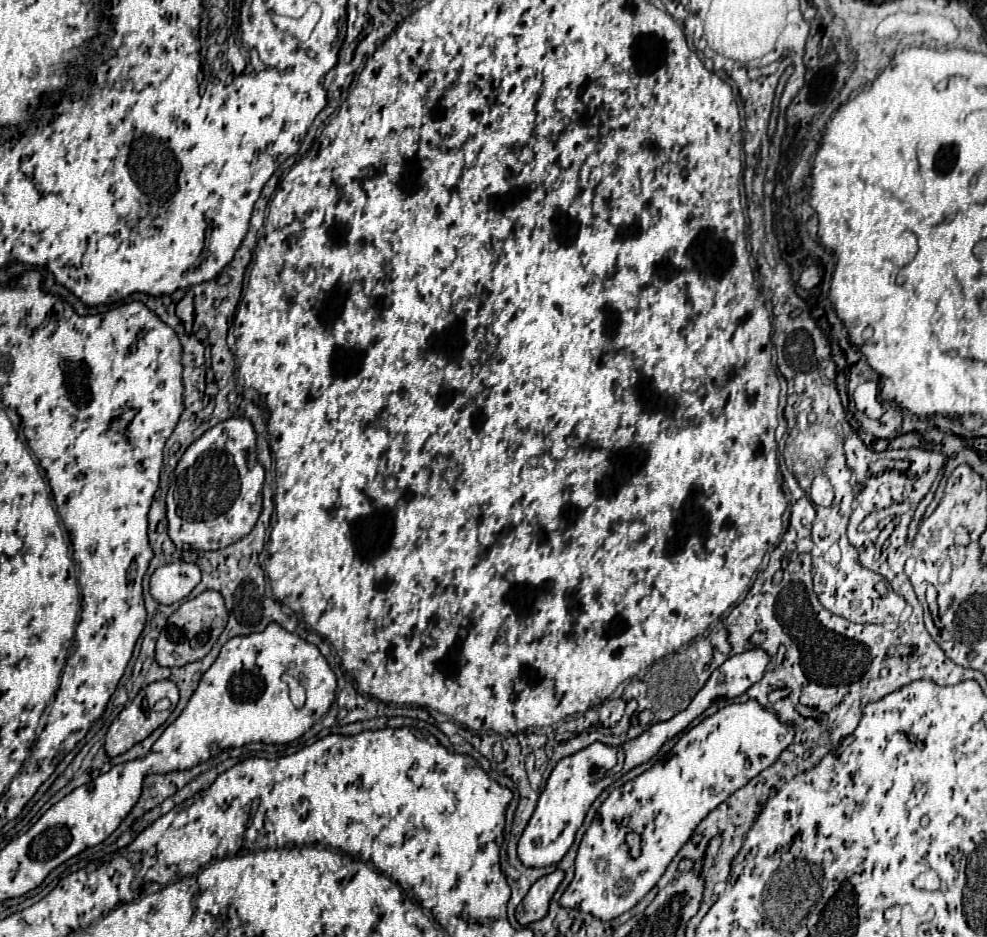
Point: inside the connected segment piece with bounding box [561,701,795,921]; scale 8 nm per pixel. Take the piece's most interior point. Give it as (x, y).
(665, 804)

